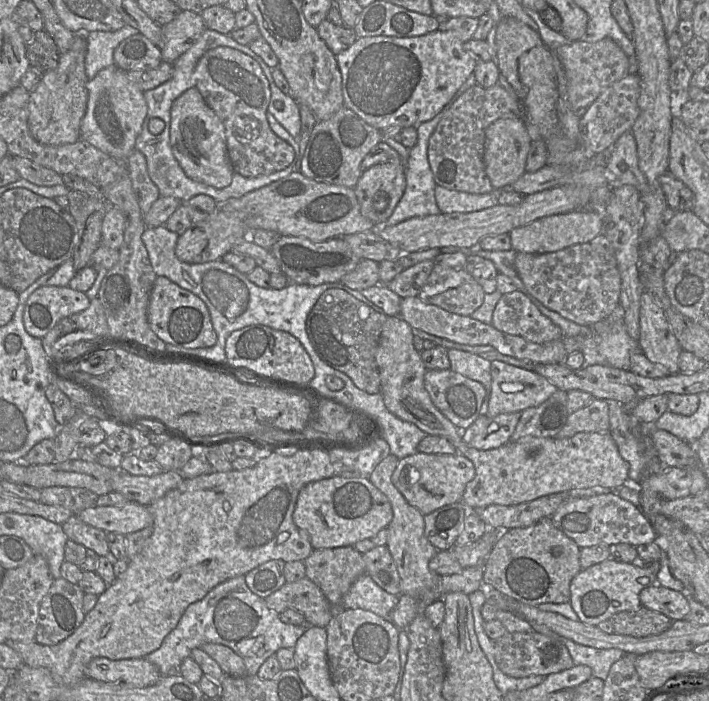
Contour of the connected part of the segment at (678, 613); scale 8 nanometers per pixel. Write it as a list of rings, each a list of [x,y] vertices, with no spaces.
[[[662,585],[645,587],[639,597],[643,607],[662,613],[673,621],[686,619],[690,612],[686,593]]]

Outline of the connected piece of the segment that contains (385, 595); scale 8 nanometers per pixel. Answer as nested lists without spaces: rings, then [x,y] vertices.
[[[366,573],[359,576],[342,597],[338,609],[363,609],[390,621],[390,613],[398,604],[399,596],[379,587]]]

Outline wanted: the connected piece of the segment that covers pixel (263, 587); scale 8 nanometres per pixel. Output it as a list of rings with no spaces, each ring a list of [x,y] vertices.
[[[270,560],[251,570],[245,575],[248,588],[265,599],[286,584],[284,565],[283,560]]]

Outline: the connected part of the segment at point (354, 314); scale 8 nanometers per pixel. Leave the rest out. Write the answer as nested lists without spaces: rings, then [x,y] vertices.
[[[330,288],[322,293],[310,311],[306,331],[325,363],[346,374],[359,389],[376,394],[381,391],[376,349],[386,319],[385,313],[373,310],[343,289]]]

